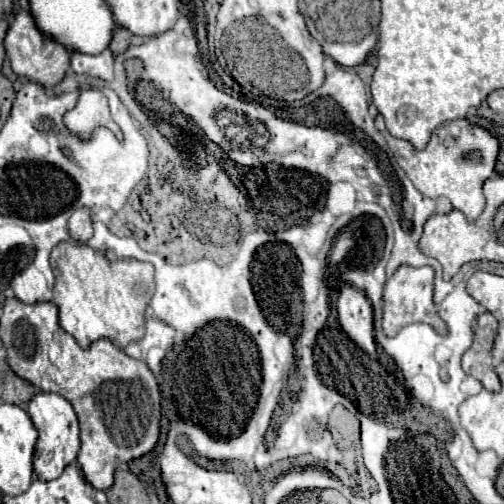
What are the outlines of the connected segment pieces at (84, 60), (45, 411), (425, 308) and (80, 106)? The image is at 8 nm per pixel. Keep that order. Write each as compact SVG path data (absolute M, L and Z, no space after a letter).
M104 49L98 55L86 55L80 51L72 53L72 69L74 73L86 73L92 77L100 77L104 81L114 79L114 57L110 49Z
M38 393L28 403L28 415L30 415L34 427L38 429L38 441L36 441L36 449L34 449L34 471L44 481L58 479L62 475L64 467L68 467L80 451L76 413L74 413L70 401L64 399L62 395Z
M400 265L398 271L392 275L392 279L388 279L384 285L384 319L382 319L384 333L392 337L404 325L410 325L410 323L428 323L438 333L446 333L448 329L436 311L432 293L434 293L434 269L432 267Z
M80 89L76 107L64 115L64 125L68 133L76 135L80 141L90 141L98 127L110 129L116 137L122 135L120 127L110 117L108 99L98 89Z

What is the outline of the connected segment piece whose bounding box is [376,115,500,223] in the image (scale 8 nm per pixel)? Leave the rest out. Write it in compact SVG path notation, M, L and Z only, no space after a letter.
M376 115L376 129L388 139L388 145L398 161L398 165L406 171L410 181L416 185L416 189L432 199L436 197L448 197L452 207L462 211L466 219L472 223L484 209L484 195L482 185L486 179L494 175L496 157L500 141L480 125L470 123L468 119L454 119L448 123L442 123L430 137L426 149L418 151L408 141L396 139L388 133L384 125L384 117Z

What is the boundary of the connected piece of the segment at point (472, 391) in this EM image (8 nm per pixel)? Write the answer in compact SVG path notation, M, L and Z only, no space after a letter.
M466 373L466 375L468 375L468 377L466 377L466 381L462 383L462 391L466 393L466 399L468 399L468 397L474 397L474 395L478 395L482 389L486 389L486 387L482 385L482 381L478 381L478 379L472 377L470 373Z

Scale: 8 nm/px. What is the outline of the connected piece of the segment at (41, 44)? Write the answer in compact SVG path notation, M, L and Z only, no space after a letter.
M20 11L14 17L14 21L12 21L12 25L6 33L4 45L6 45L6 53L8 53L8 59L10 59L12 71L16 75L30 79L30 81L38 81L40 85L46 85L46 87L54 87L56 83L60 83L62 77L66 75L68 67L70 67L68 49L62 43L58 43L52 37L46 37L42 33L30 11Z

